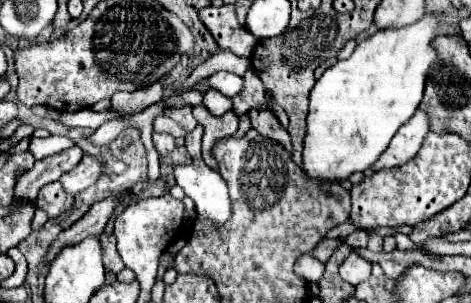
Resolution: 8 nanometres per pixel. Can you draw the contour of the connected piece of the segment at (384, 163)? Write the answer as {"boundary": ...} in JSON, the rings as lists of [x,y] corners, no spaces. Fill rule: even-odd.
{"boundary":[[[418,109],[416,115],[408,123],[404,123],[404,127],[400,127],[400,131],[392,137],[390,147],[374,163],[374,169],[392,169],[410,161],[420,151],[428,131],[428,113]]]}

